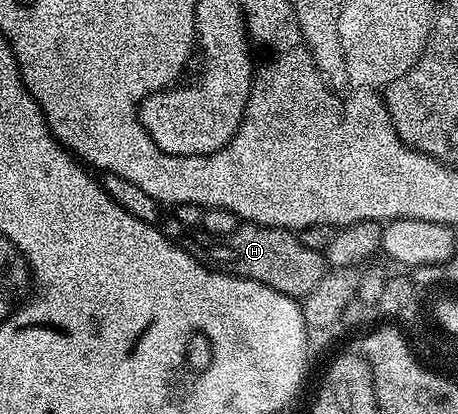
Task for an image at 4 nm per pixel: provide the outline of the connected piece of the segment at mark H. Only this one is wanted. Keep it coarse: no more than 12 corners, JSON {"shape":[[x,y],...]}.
{"shape":[[174,218],[164,235],[200,264],[308,296],[325,253],[295,231],[244,222],[212,236]]}

